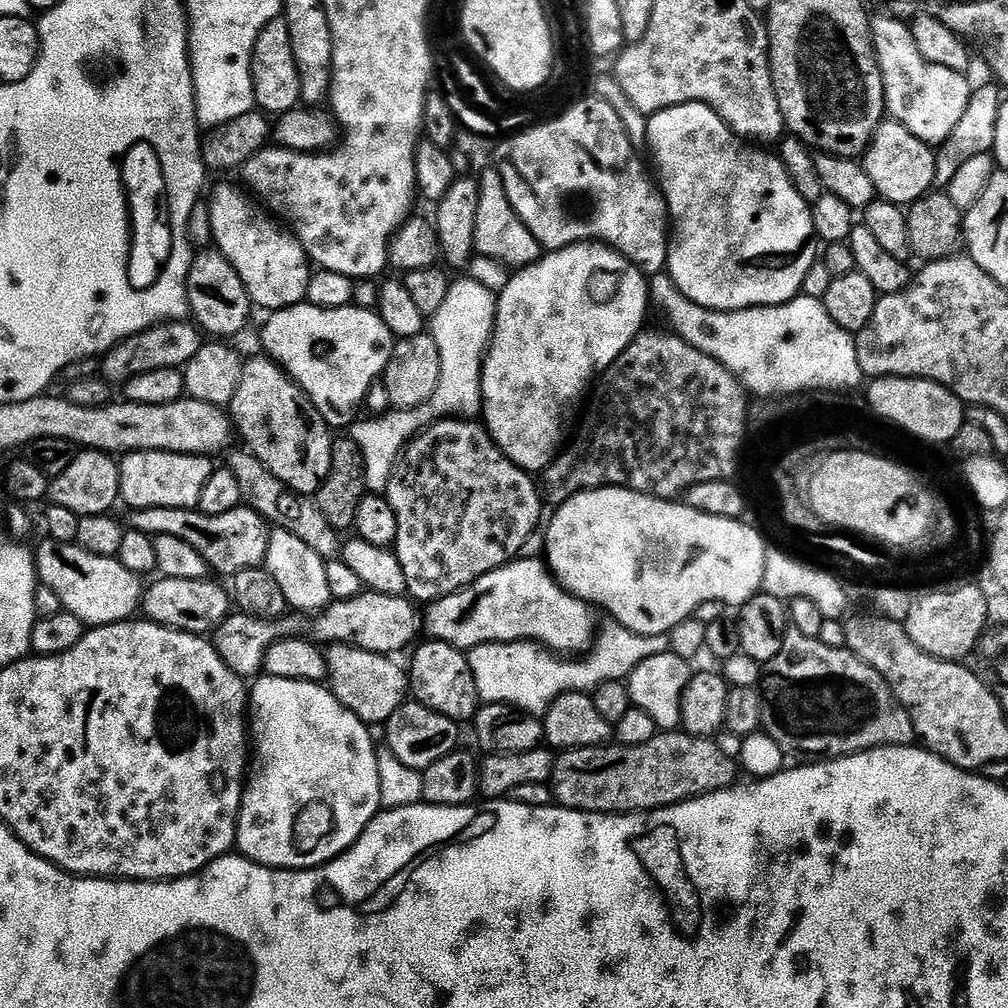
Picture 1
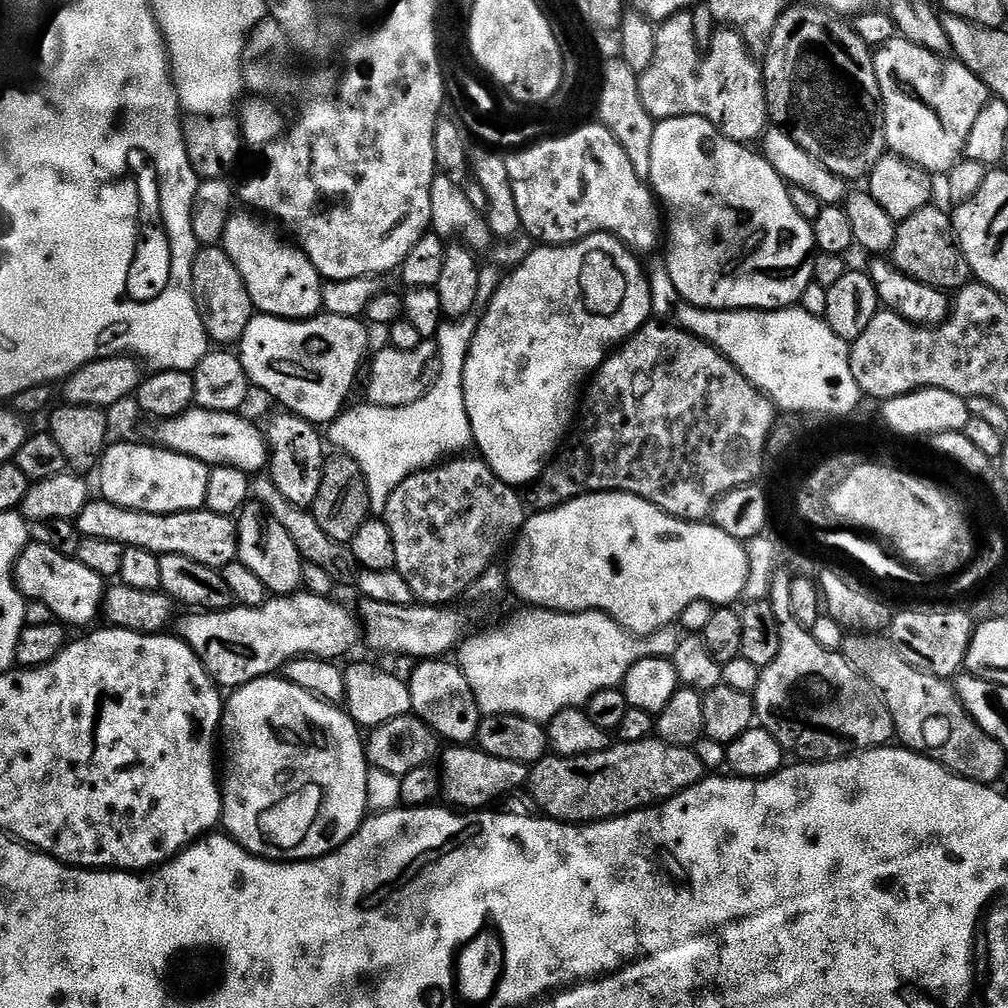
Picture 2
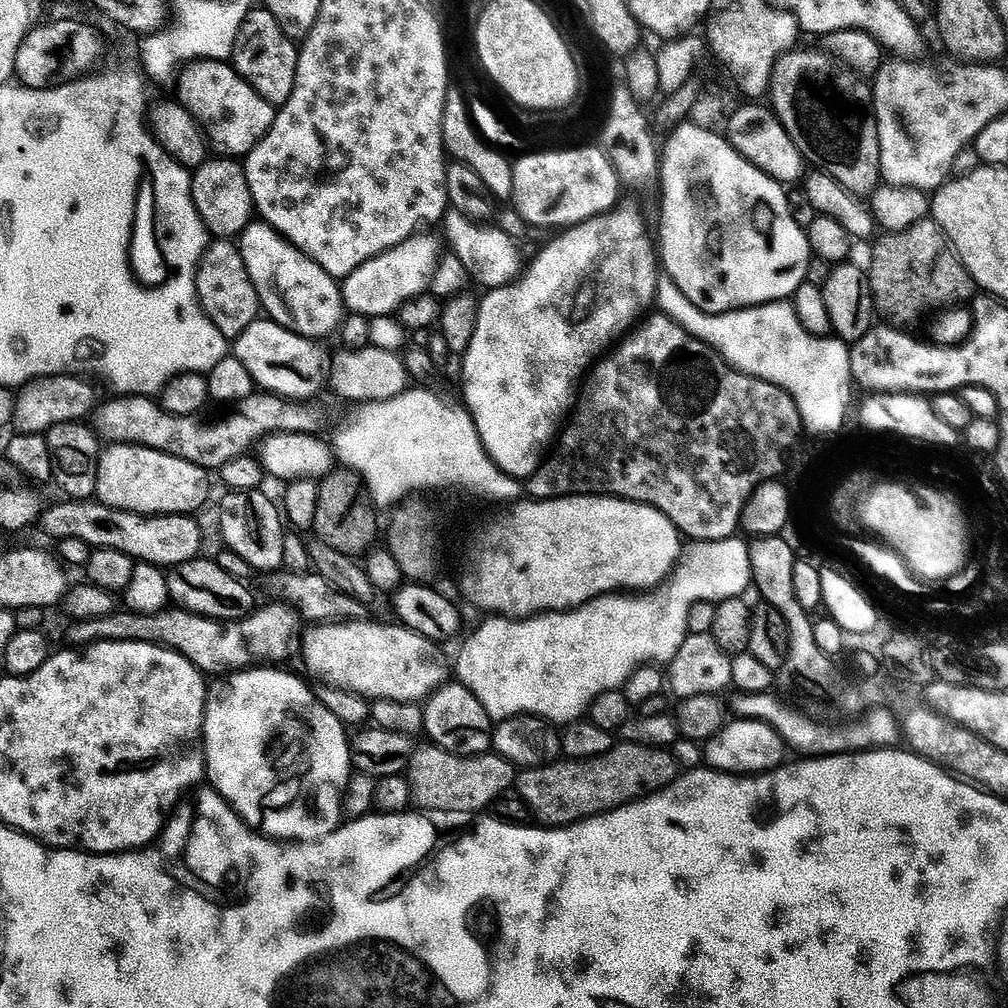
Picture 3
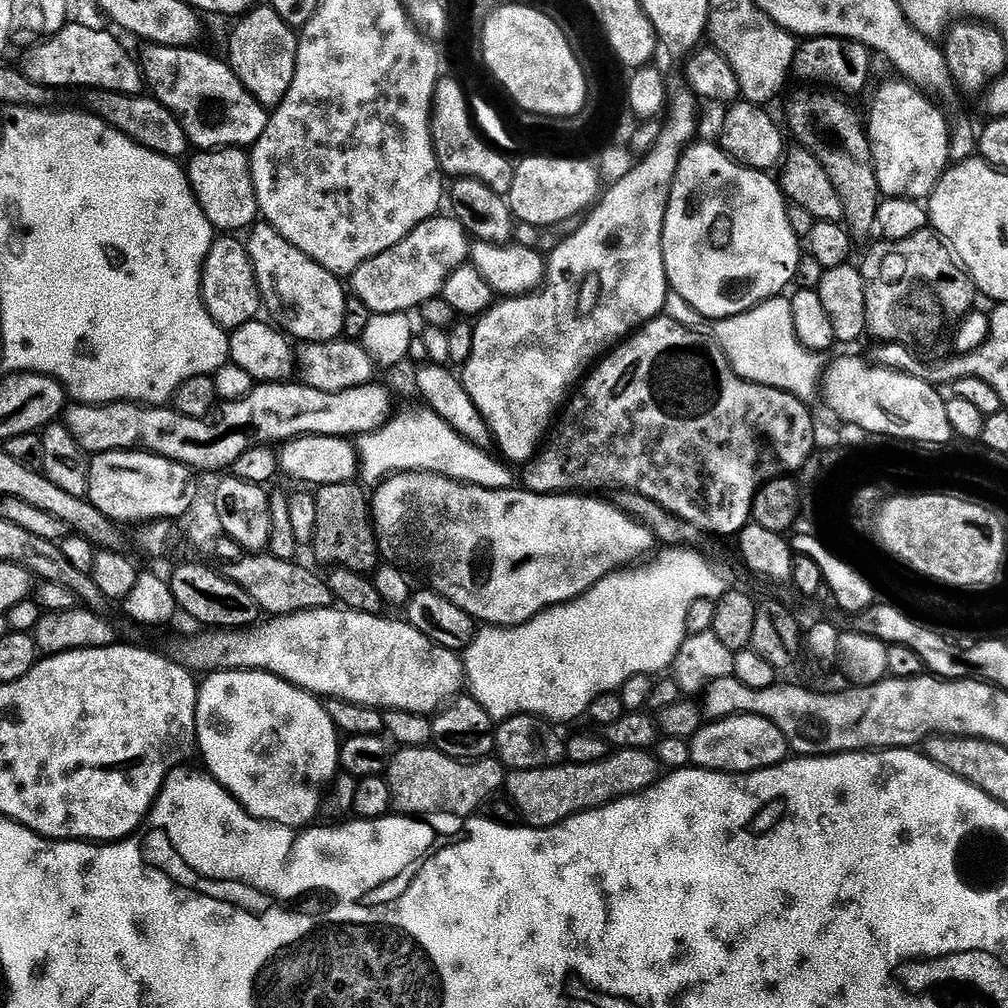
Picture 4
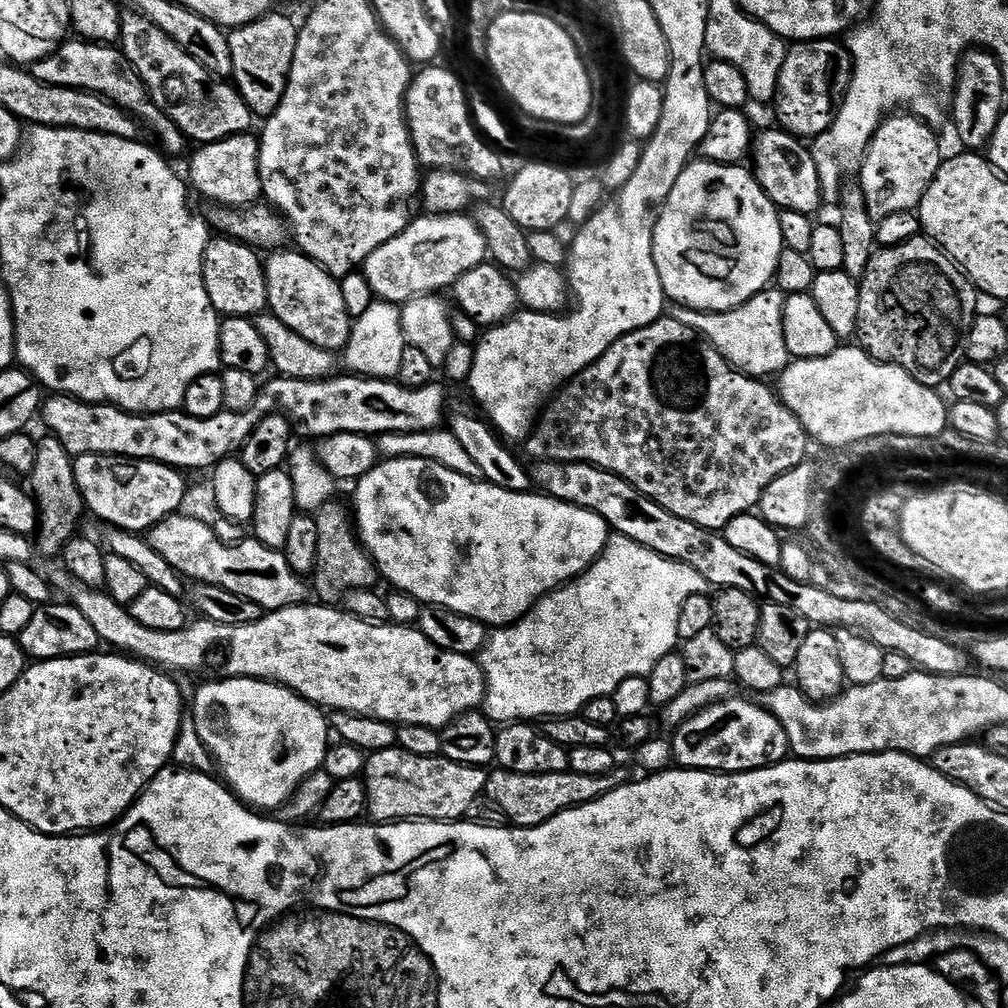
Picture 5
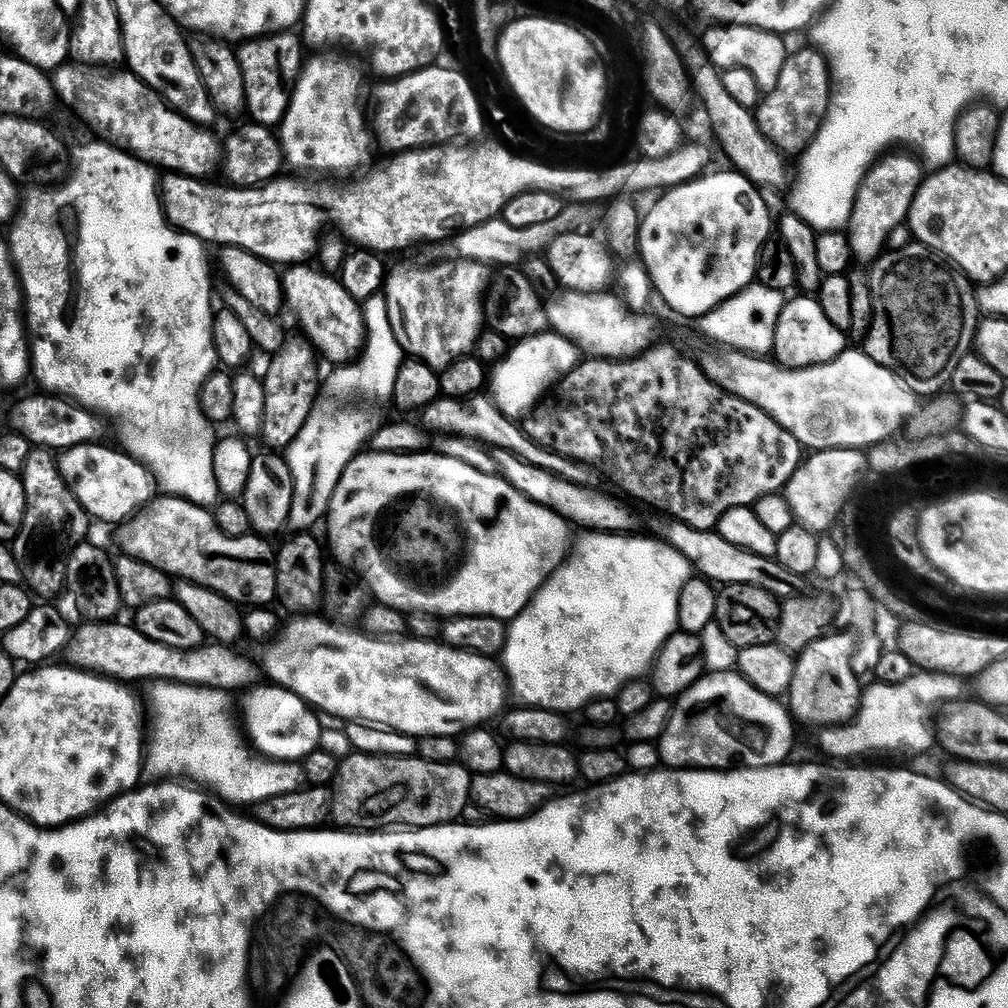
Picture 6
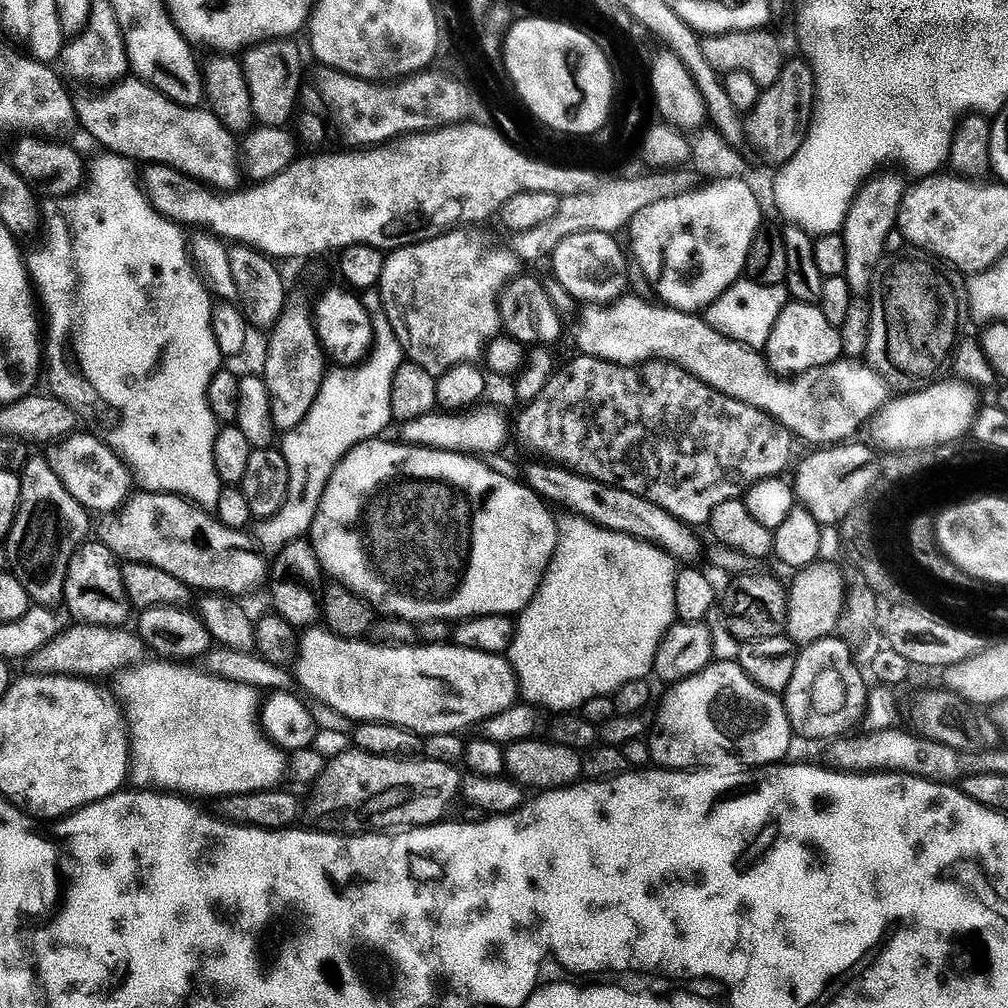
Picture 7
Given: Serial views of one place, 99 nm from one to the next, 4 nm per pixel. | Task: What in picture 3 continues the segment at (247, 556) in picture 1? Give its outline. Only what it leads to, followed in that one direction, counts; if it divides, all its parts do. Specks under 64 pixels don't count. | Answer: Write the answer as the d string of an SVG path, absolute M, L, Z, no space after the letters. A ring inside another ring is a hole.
M68 498L65 504L45 507L42 529L56 542L66 538L82 538L95 550L109 548L143 564L158 564L168 570L173 565L190 562L201 555L204 532L192 516L143 516L101 504L96 498Z

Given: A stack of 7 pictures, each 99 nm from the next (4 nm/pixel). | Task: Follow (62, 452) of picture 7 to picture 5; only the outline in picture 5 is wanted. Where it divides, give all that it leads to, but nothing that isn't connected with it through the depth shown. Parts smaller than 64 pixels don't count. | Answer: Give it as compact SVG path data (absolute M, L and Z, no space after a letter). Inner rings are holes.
M77 456L74 460L74 474L76 475L76 485L80 491L80 497L84 499L85 509L87 509L89 513L93 512L98 519L105 520L108 524L113 524L111 526L113 529L122 532L144 534L151 530L155 524L162 523L167 516L171 516L181 511L180 503L184 500L184 480L180 476L183 475L168 464L159 464L153 460L131 460L129 456Z

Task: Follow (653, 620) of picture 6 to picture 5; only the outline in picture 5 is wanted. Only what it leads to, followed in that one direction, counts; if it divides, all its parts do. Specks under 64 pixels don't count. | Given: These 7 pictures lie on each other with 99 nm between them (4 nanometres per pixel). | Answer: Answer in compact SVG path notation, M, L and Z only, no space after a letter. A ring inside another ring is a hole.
M619 534L613 535L604 547L604 553L591 564L588 569L577 576L575 580L559 587L554 592L548 593L542 600L538 600L531 612L527 612L521 620L507 626L500 626L489 635L487 644L484 645L483 652L479 653L478 663L484 669L484 683L486 685L486 695L482 705L483 711L489 720L500 726L507 726L513 722L536 722L541 718L551 718L553 716L574 716L577 715L594 698L611 696L618 685L626 682L626 678L631 676L648 677L654 670L656 663L662 658L666 658L677 647L680 635L678 634L678 614L682 614L682 602L699 592L707 593L710 585L707 580L698 574L690 566L686 566L677 560L666 558L638 542Z

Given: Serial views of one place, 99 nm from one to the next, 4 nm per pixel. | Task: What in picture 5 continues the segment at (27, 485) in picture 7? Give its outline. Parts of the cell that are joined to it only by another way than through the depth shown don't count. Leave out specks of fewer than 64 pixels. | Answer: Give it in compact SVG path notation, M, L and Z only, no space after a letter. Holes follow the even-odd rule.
M45 435L45 440L41 439L37 443L38 462L34 462L34 470L30 477L31 495L34 497L38 509L38 527L34 533L34 548L37 553L44 556L59 557L67 546L69 540L77 535L80 524L80 515L85 515L86 509L84 499L80 497L80 491L76 485L76 475L74 474L74 460L68 455L68 451L62 446L62 442L56 436Z

